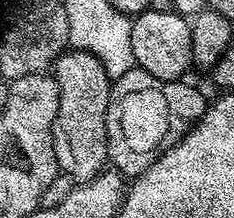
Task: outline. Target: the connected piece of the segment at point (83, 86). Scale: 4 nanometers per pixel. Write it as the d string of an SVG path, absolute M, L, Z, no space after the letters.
M78 50L64 51L53 65L53 75L59 87L57 118L53 126L53 150L59 171L73 182L86 182L104 171L108 163L106 108L113 80L93 54Z

